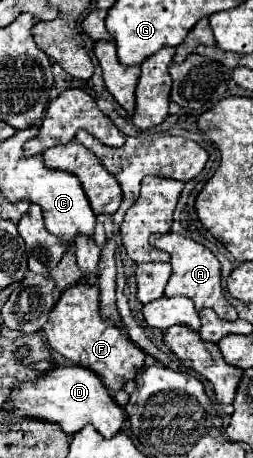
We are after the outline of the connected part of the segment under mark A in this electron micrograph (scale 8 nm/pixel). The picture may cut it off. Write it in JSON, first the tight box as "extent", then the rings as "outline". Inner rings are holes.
{"extent":[151,233,237,321],"outline":[[[165,233],[165,235],[153,235],[151,237],[151,245],[157,249],[163,249],[171,255],[171,265],[173,265],[173,273],[171,279],[167,283],[165,295],[167,297],[177,297],[177,295],[185,295],[195,303],[195,309],[201,311],[205,307],[213,309],[221,319],[227,321],[235,321],[237,319],[237,311],[235,307],[227,301],[223,287],[221,287],[221,263],[217,261],[217,257],[203,247],[201,243],[189,239],[189,237],[181,237],[175,233]]]}

